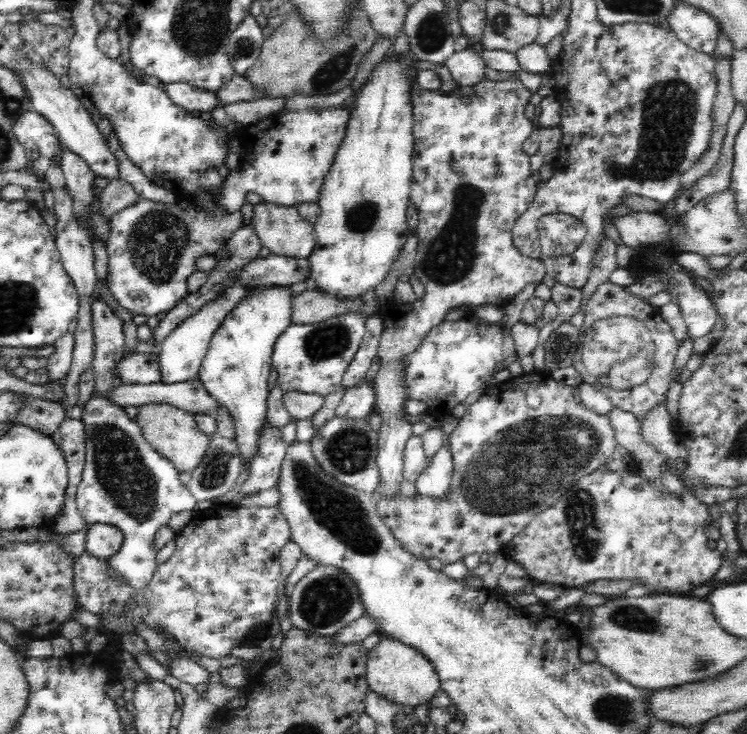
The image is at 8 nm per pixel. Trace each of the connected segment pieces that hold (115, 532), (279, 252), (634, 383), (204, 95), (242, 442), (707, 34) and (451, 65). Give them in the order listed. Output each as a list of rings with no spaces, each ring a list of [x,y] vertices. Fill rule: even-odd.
[[[92,524],[85,535],[85,552],[102,561],[114,556],[123,547],[122,531],[106,524]]]
[[[261,201],[253,205],[251,223],[261,246],[269,248],[271,255],[307,259],[316,245],[313,223],[302,218],[294,206],[278,206]]]
[[[605,282],[590,296],[579,334],[585,334],[582,362],[578,356],[574,366],[582,372],[583,382],[610,398],[614,407],[630,412],[640,422],[655,407],[667,402],[679,346],[658,307],[652,307],[620,285]]]
[[[186,83],[161,84],[165,93],[169,95],[174,104],[181,106],[189,112],[199,112],[208,115],[216,107],[224,106],[220,104],[215,93],[200,90],[196,86]]]
[[[289,286],[258,288],[225,316],[201,362],[198,381],[234,420],[237,448],[242,463],[247,463],[248,471],[250,460],[260,446],[259,434],[266,422],[273,346],[291,323],[292,299]]]
[[[678,1],[667,16],[670,30],[690,49],[712,55],[718,42],[718,21],[708,13]]]
[[[471,47],[455,52],[446,59],[445,66],[450,70],[452,78],[458,85],[472,86],[485,77],[485,63]]]

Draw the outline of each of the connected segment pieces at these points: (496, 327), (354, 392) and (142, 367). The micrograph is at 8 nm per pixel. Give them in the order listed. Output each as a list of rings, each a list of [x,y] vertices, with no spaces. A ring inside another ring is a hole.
[[[474,318],[442,321],[429,330],[418,348],[405,357],[406,395],[418,400],[438,421],[452,416],[452,409],[480,389],[483,380],[501,360],[504,327],[501,323],[474,322]]]
[[[366,382],[345,392],[342,402],[336,408],[337,418],[368,418],[375,406],[375,387],[373,382]]]
[[[152,353],[127,354],[112,368],[113,376],[118,376],[124,384],[160,383],[159,355]]]

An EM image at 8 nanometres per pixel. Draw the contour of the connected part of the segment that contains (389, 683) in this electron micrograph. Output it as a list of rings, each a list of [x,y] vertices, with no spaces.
[[[380,636],[378,644],[369,650],[365,679],[369,690],[390,702],[404,706],[427,704],[439,690],[439,678],[434,664],[413,646],[406,646],[397,638]]]

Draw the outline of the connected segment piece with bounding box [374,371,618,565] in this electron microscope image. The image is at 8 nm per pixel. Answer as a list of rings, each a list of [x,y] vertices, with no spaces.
[[[546,372],[523,373],[518,378],[508,379],[502,384],[494,385],[478,398],[475,404],[470,405],[466,413],[459,420],[458,427],[454,429],[449,440],[453,457],[453,474],[450,490],[442,498],[430,498],[422,494],[416,494],[414,498],[408,498],[402,494],[391,495],[390,498],[376,498],[377,512],[379,518],[386,524],[387,529],[400,541],[400,545],[416,558],[424,559],[438,558],[442,564],[452,564],[462,557],[483,552],[496,553],[502,546],[510,542],[513,536],[521,533],[532,520],[552,506],[569,488],[572,488],[578,479],[592,474],[612,460],[614,451],[618,446],[615,440],[614,429],[607,416],[601,416],[589,408],[584,407],[578,390],[574,386],[566,386],[563,382],[556,382]]]

